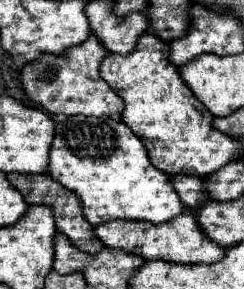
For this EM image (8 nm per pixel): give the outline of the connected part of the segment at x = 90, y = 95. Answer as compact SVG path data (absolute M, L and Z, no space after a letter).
M92 35L82 45L76 45L68 51L66 57L42 55L38 61L32 61L22 71L22 85L28 97L40 103L48 113L64 113L64 115L92 115L92 117L108 117L112 113L122 113L124 101L114 93L108 83L100 77L100 65L108 55L102 41Z

